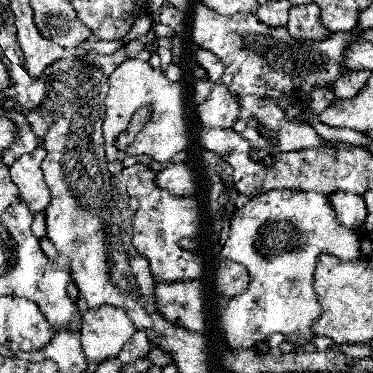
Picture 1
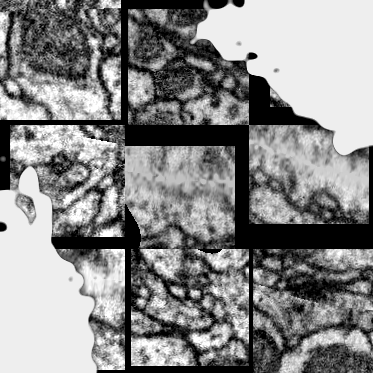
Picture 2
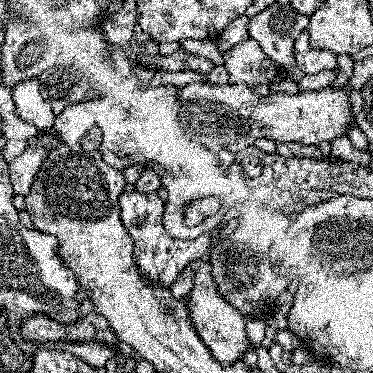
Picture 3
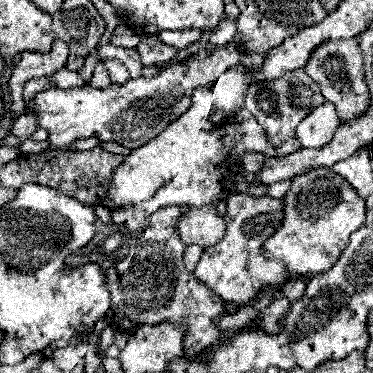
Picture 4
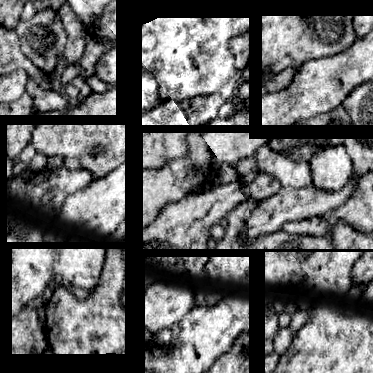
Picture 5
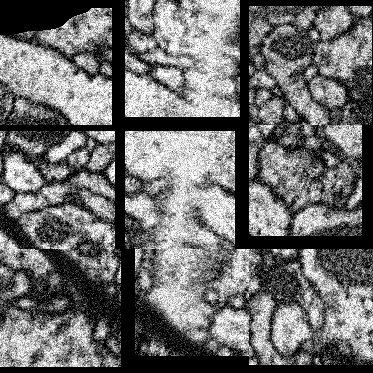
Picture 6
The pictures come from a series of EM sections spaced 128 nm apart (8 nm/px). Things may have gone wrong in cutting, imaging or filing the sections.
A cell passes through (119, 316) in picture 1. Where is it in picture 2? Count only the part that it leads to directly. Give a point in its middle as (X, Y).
(141, 209)

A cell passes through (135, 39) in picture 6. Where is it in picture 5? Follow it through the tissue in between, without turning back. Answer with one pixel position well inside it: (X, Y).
(199, 111)

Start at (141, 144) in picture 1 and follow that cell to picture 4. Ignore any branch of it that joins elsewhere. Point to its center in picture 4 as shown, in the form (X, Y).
(188, 172)

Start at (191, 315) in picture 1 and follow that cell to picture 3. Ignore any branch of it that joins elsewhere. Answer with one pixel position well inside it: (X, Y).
(218, 325)

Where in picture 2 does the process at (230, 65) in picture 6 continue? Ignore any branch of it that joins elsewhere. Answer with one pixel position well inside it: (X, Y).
(163, 306)

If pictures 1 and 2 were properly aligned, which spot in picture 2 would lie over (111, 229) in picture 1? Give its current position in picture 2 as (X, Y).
(79, 81)

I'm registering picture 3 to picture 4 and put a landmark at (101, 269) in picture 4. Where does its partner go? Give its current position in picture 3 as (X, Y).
(307, 293)

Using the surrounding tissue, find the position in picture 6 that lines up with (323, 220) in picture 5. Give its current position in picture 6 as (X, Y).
(27, 203)

